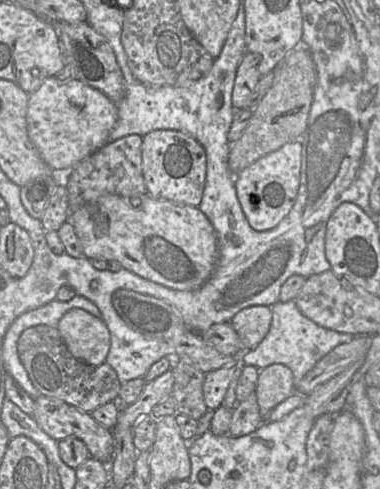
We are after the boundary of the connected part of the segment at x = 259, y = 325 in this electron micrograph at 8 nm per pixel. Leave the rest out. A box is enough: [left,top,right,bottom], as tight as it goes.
[230,305,272,351]

